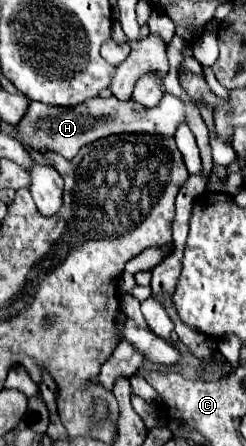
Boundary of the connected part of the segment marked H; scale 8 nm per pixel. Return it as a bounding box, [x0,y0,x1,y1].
[17,94,187,160]

